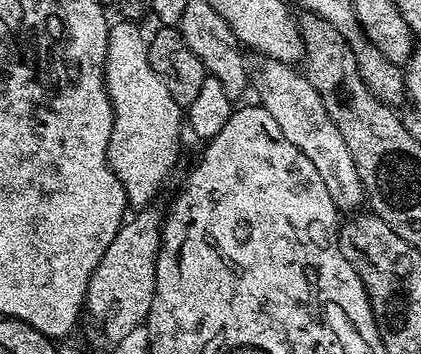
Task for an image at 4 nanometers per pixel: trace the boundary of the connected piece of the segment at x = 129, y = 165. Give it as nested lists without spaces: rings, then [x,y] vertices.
[[[118,19],[109,30],[107,54],[105,55],[105,89],[113,107],[113,125],[109,143],[109,169],[119,178],[125,191],[125,199],[134,209],[140,210],[150,203],[149,200],[161,188],[161,183],[169,176],[169,171],[177,164],[181,152],[181,128],[183,132],[183,109],[171,98],[167,86],[159,82],[151,62],[147,58],[146,33],[141,33],[132,20]]]

